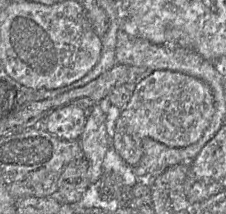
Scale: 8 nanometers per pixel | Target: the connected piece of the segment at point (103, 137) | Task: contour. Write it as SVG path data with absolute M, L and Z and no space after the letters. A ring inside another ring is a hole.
M96 104L87 111L86 124L78 141L82 156L89 163L90 183L95 183L103 175L102 163L109 148L103 104Z

